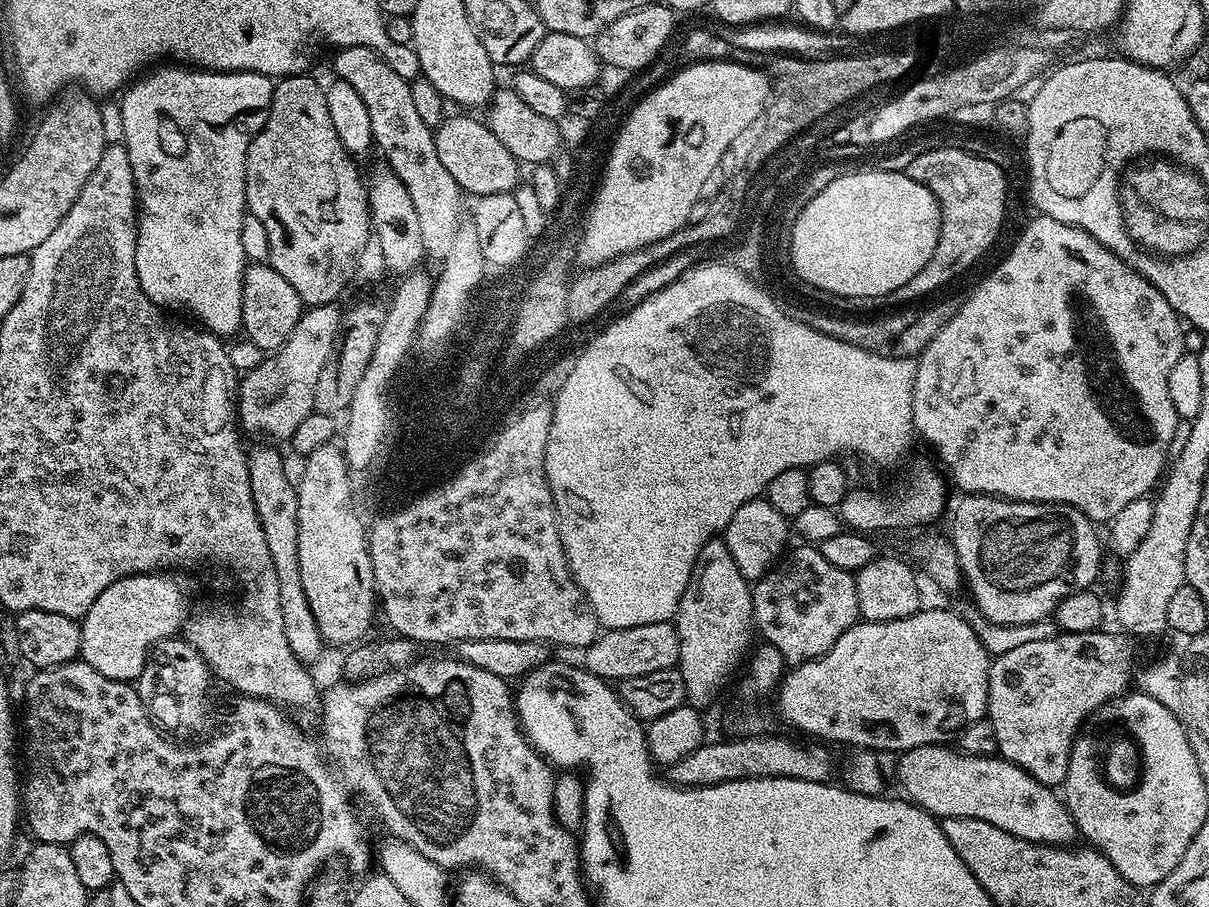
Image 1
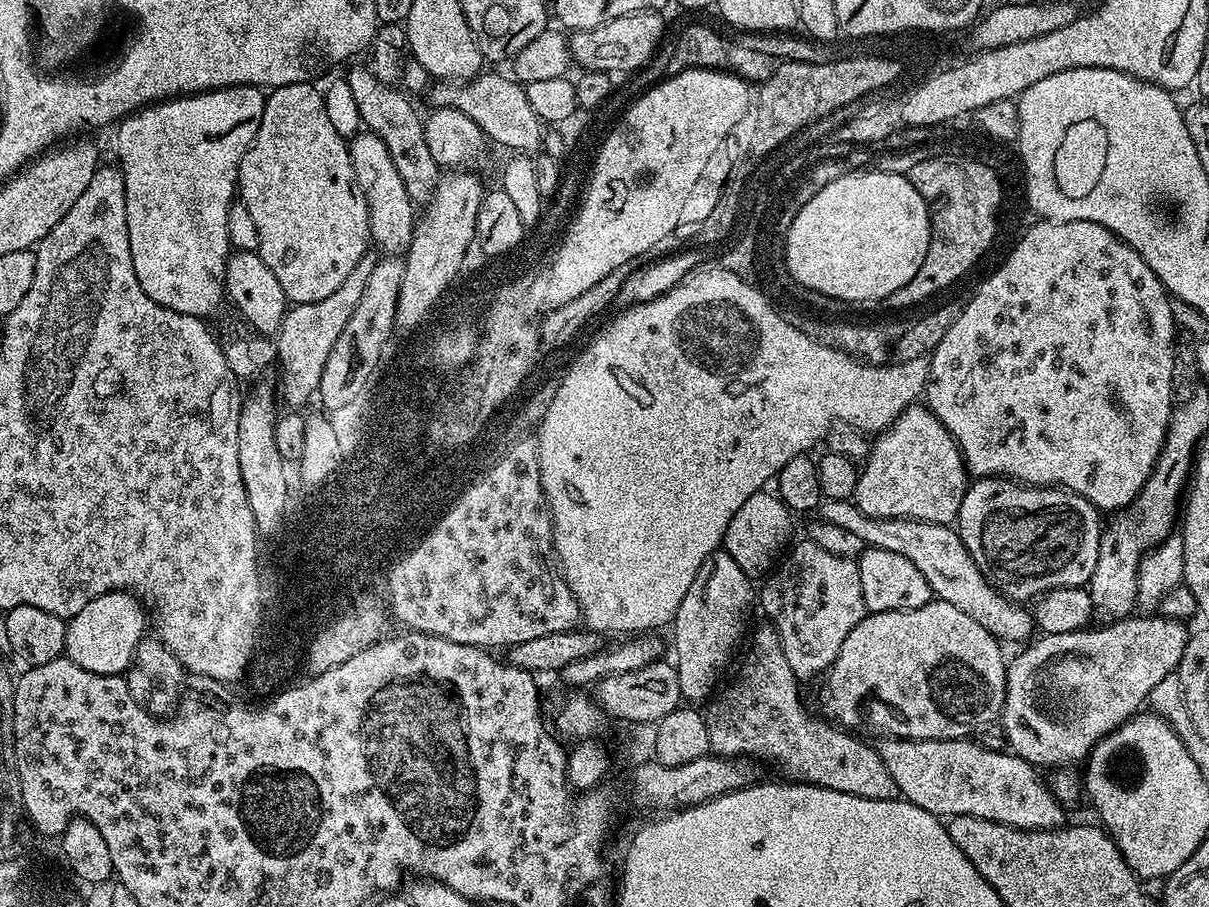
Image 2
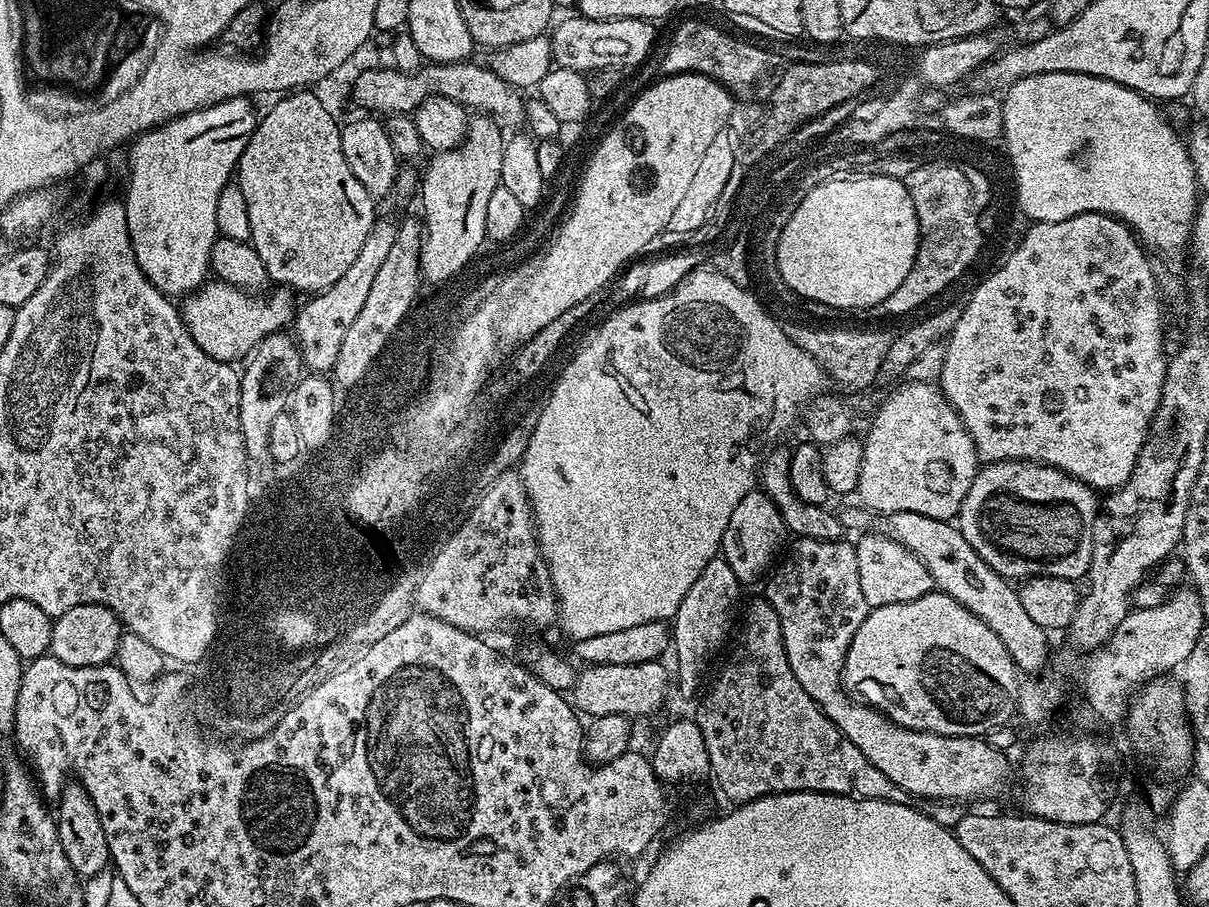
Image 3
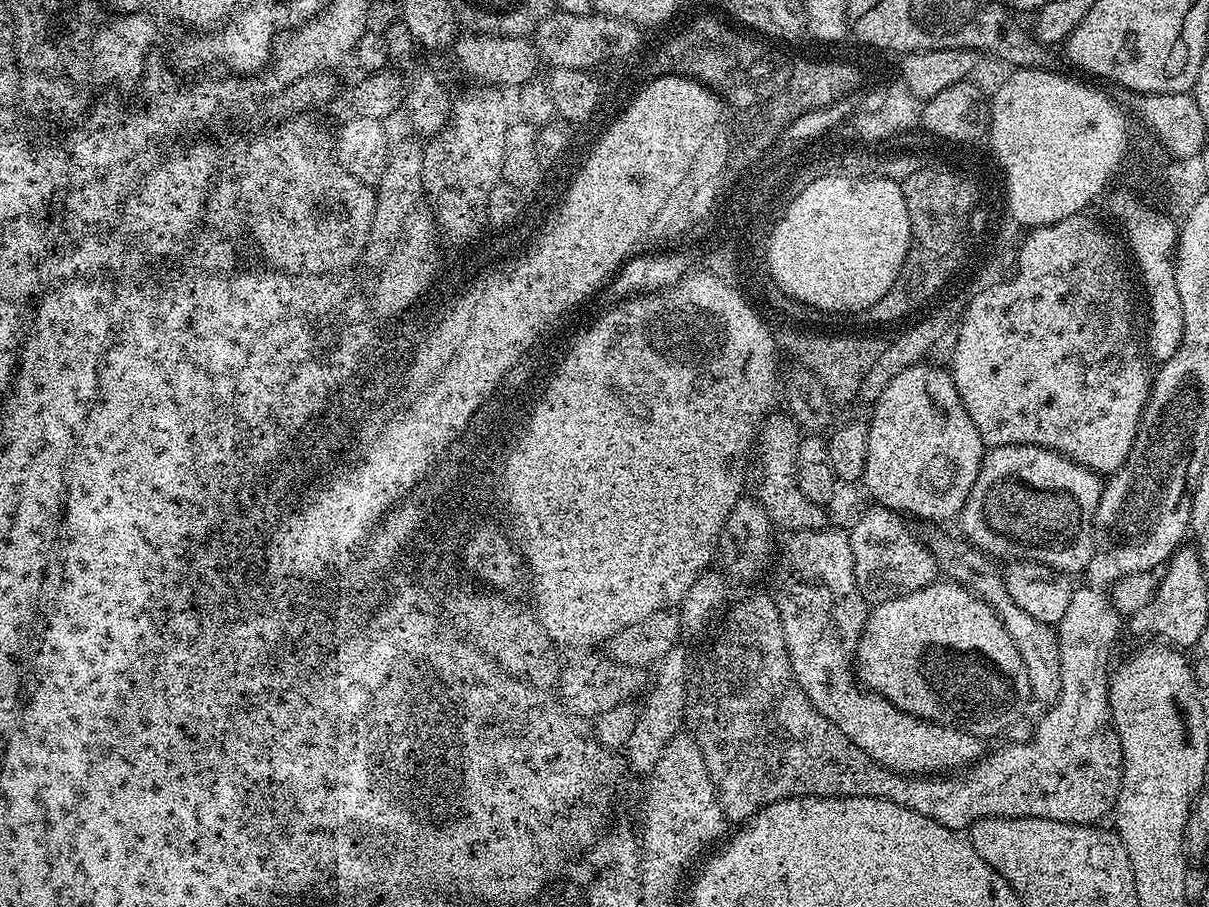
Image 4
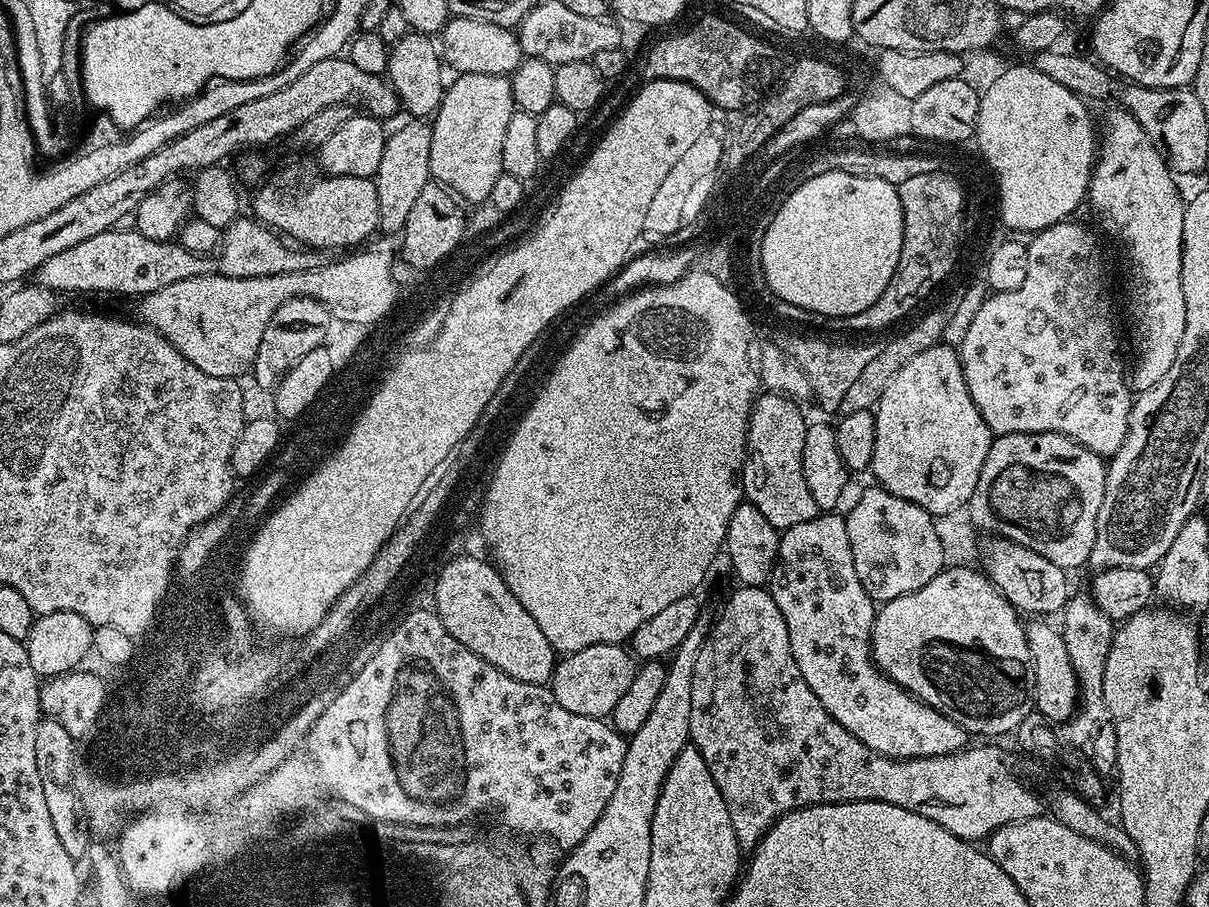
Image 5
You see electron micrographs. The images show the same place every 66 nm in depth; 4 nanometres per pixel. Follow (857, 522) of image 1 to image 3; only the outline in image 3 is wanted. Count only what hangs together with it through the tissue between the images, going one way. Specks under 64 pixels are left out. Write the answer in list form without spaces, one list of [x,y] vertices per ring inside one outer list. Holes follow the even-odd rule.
[[[924,378],[909,379],[909,384],[901,383],[880,404],[868,436],[863,437],[862,478],[858,489],[859,503],[873,513],[911,510],[914,514],[926,514],[926,518],[951,521],[959,517],[960,507],[966,498],[966,490],[974,482],[978,471],[976,447],[954,410],[952,403],[944,397],[935,383],[927,384]]]

